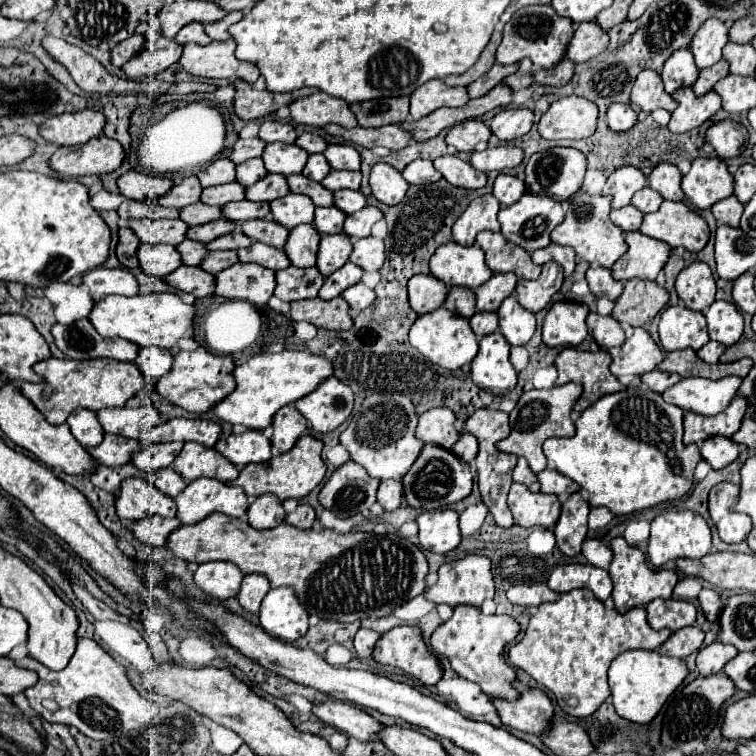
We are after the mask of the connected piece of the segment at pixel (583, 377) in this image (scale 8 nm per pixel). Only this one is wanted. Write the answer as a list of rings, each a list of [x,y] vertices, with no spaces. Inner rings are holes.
[[[566,347],[556,357],[558,381],[556,385],[564,385],[568,381],[582,383],[584,391],[574,405],[574,411],[582,413],[586,407],[596,403],[602,395],[618,393],[624,385],[610,373],[610,355],[606,351],[580,351],[574,347]]]

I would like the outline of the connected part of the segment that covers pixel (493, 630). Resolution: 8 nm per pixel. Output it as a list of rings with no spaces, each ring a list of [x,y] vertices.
[[[454,607],[454,615],[442,623],[430,637],[430,645],[438,655],[448,657],[452,669],[474,681],[490,697],[498,699],[516,699],[520,691],[514,687],[516,671],[504,661],[504,647],[516,639],[520,625],[510,615],[484,615],[476,607]]]

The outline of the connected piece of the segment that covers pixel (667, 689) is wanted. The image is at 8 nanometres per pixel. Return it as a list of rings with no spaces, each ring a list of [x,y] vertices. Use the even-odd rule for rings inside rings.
[[[636,649],[636,651],[626,651],[618,655],[612,661],[608,671],[608,683],[610,683],[612,703],[616,707],[616,713],[632,723],[650,723],[658,715],[666,699],[686,679],[686,675],[688,675],[688,669],[684,661],[676,657],[660,655],[658,651]]]

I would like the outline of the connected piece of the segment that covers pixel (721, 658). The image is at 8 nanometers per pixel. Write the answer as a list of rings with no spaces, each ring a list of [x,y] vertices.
[[[714,641],[712,645],[704,647],[698,651],[698,657],[696,657],[696,669],[698,669],[698,675],[700,677],[708,677],[708,675],[714,675],[718,671],[722,671],[722,667],[732,659],[736,657],[736,647],[730,647],[726,643],[720,643],[720,641]]]

